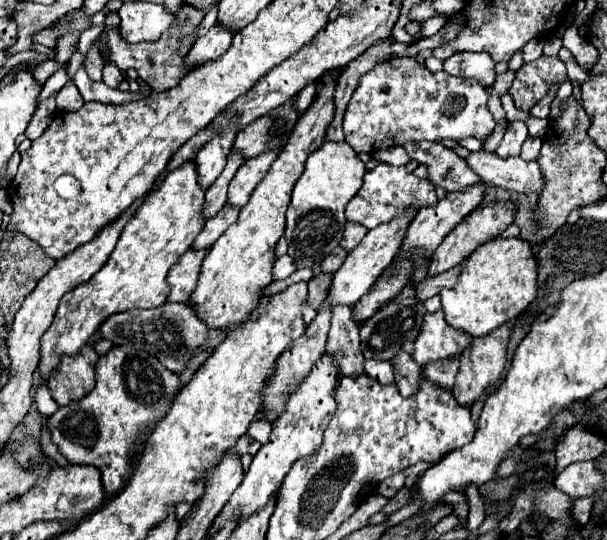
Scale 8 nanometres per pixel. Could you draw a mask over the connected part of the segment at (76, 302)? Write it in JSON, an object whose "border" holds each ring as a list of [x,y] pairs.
{"border":[[[193,160],[165,174],[163,182],[151,192],[125,224],[115,250],[105,266],[85,284],[67,292],[61,298],[55,320],[43,336],[39,372],[43,380],[57,368],[61,356],[75,356],[99,328],[105,316],[133,308],[157,308],[169,296],[167,272],[179,256],[191,248],[193,240],[205,226],[203,218],[205,188],[199,184],[197,166]]]}

